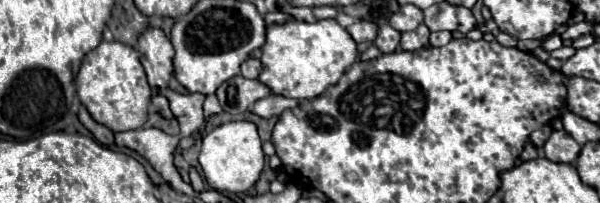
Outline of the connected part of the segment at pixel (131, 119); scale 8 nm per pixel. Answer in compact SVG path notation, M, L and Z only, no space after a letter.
M102 41L96 49L92 49L84 57L82 67L76 75L76 91L94 121L114 133L140 129L146 123L152 89L146 81L144 67L140 63L140 53L126 43Z

